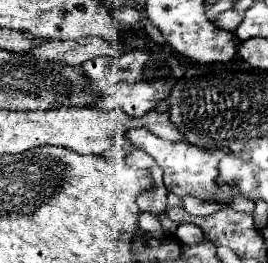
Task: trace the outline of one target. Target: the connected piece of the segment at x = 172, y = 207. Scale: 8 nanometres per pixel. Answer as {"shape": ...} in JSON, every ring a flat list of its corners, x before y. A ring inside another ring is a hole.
{"shape":[[174,194,168,196,168,208,166,208,166,214,168,214,174,222,178,222,178,224,182,224,182,222,192,222,192,216,186,214,186,212,182,210,182,202,180,202,180,198,176,198]]}

